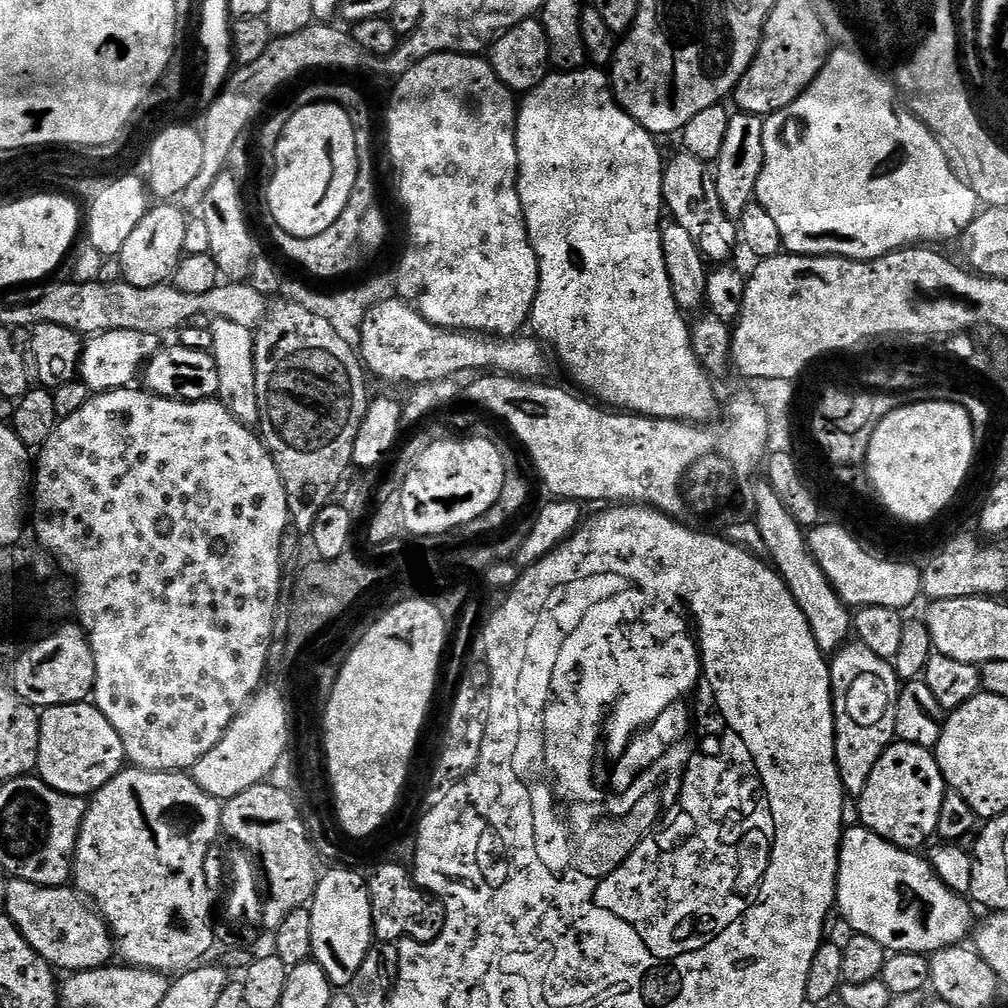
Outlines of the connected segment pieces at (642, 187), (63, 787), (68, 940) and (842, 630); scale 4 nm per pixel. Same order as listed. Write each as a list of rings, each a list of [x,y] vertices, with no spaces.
[[[585,66],[575,70],[556,70],[545,76],[542,83],[532,89],[519,101],[516,110],[516,145],[518,146],[518,198],[524,207],[524,221],[528,235],[532,238],[532,249],[538,262],[538,290],[532,303],[530,328],[541,341],[548,340],[547,347],[556,351],[562,367],[577,384],[577,389],[585,388],[601,405],[624,414],[652,416],[656,420],[683,420],[685,422],[704,422],[707,416],[716,412],[716,396],[712,393],[713,381],[700,367],[692,349],[690,324],[685,313],[676,305],[676,299],[666,274],[666,262],[662,254],[660,211],[665,211],[664,203],[664,165],[665,157],[660,157],[657,137],[646,131],[631,114],[625,112],[613,96],[610,80],[599,67]]]
[[[95,703],[59,704],[40,712],[40,741],[38,742],[38,762],[35,771],[41,780],[46,781],[54,790],[71,796],[91,797],[106,782],[114,779],[125,767],[126,757],[122,738],[114,726],[96,708]]]
[[[12,878],[6,886],[6,902],[2,908],[18,926],[26,942],[30,942],[32,949],[53,969],[65,968],[63,971],[68,974],[85,972],[105,967],[113,959],[114,937],[107,922],[71,887],[43,888],[34,882]]]
[[[760,482],[754,488],[754,519],[758,530],[762,530],[764,551],[770,557],[780,577],[786,582],[790,594],[794,594],[794,602],[806,614],[806,622],[810,622],[810,630],[825,654],[836,652],[849,639],[854,620],[850,615],[849,605],[840,599],[840,595],[832,589],[832,583],[822,574],[822,568],[808,549],[805,529],[791,517],[786,506],[778,498],[770,484]]]

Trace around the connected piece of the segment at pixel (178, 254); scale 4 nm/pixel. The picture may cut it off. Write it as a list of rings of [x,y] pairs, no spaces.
[[[160,202],[149,207],[148,213],[138,222],[138,227],[126,238],[118,257],[123,283],[139,288],[167,284],[175,274],[180,261],[184,259],[182,241],[186,238],[189,217],[185,209],[172,202]]]

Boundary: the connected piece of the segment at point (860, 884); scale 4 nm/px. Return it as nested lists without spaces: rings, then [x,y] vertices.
[[[849,827],[840,839],[836,879],[836,908],[852,927],[851,931],[874,938],[874,942],[892,954],[931,954],[963,945],[974,928],[973,905],[946,887],[924,856],[899,848],[868,828],[855,827]]]

